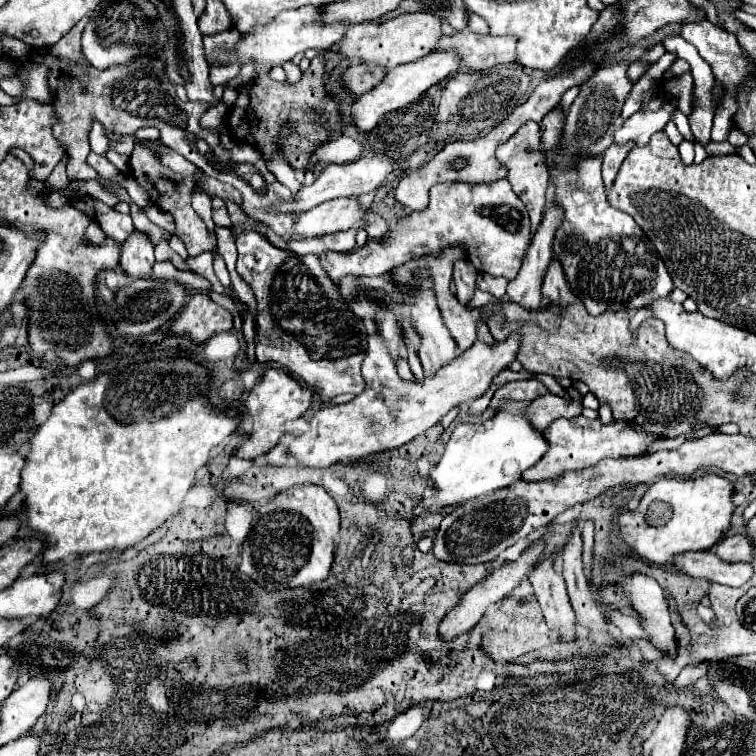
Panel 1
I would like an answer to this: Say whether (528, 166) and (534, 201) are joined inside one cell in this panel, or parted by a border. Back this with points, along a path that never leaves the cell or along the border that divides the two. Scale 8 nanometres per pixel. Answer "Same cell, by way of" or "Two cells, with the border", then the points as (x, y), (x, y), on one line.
Same cell, by way of (531, 184)

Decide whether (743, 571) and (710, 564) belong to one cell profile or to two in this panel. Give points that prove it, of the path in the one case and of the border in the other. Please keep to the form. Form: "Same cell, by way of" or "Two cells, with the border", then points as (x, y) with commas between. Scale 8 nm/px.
Same cell, by way of (727, 569)

